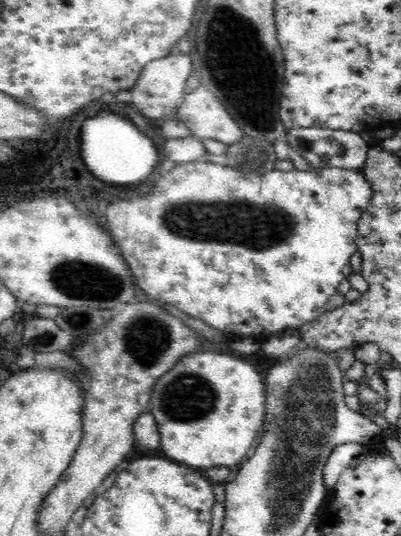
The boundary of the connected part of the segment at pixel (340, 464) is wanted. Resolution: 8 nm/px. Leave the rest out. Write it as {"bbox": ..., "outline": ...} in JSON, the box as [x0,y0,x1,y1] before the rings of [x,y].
{"bbox":[323,442,364,495],"outline":[[[347,442],[347,444],[341,444],[332,450],[323,467],[324,485],[328,495],[333,492],[341,473],[351,466],[353,458],[361,455],[361,449],[363,448],[364,446],[361,444]]]}

